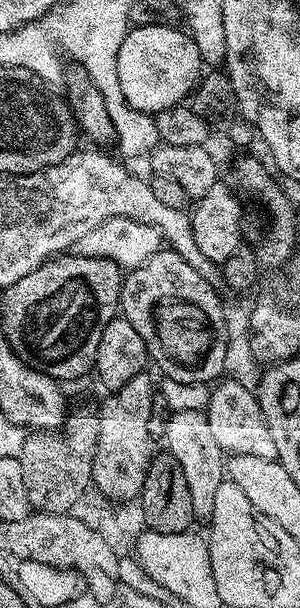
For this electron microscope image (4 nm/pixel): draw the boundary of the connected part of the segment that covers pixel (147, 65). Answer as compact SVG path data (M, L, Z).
M132 26L128 35L122 40L122 48L118 48L116 67L118 68L118 84L122 84L122 96L126 100L126 104L130 104L130 108L153 116L159 110L181 105L195 90L196 83L202 77L200 53L194 40L183 29L174 26L166 28Z

